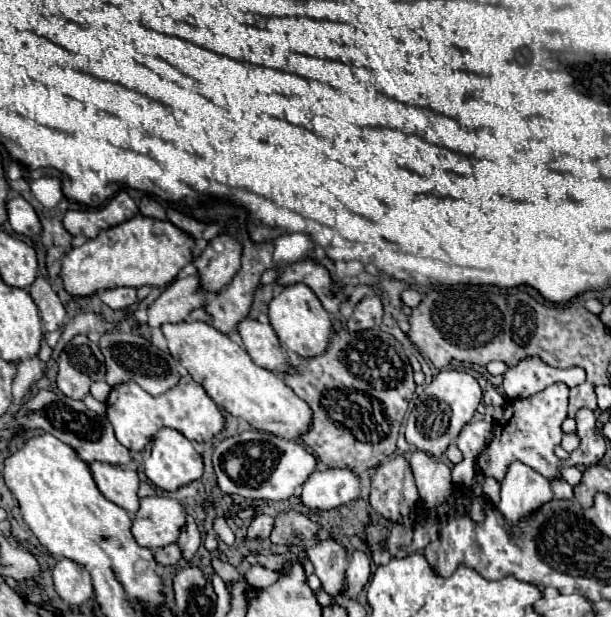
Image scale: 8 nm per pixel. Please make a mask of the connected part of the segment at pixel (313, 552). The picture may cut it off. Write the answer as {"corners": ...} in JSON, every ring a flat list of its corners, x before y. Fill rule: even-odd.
{"corners":[[332,536,320,538,308,548,308,558,316,568,316,576,328,594,340,594,344,584,344,572,348,566,346,550]]}

